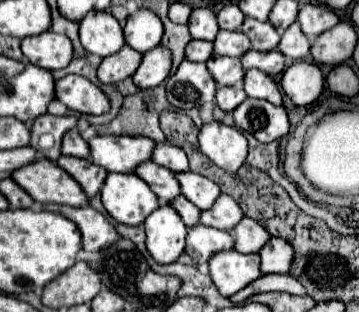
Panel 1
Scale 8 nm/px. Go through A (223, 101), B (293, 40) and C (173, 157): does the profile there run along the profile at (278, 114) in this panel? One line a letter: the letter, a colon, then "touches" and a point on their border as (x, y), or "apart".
A: touches (240, 104)
B: apart
C: apart

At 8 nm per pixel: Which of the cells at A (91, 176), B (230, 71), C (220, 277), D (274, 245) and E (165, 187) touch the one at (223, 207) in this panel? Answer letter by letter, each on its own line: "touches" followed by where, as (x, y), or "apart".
A: apart
B: apart
C: apart
D: apart
E: apart

